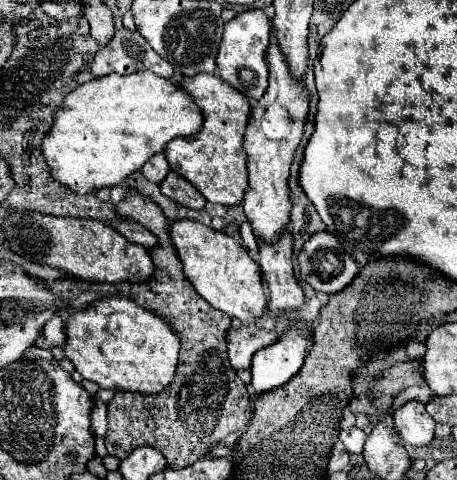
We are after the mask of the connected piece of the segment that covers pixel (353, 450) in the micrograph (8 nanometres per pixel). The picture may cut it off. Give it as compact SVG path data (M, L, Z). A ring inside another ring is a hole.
M354 426L354 428L350 428L350 430L342 430L340 440L344 442L344 446L346 446L346 450L348 450L350 454L362 454L362 446L364 446L364 442L366 442L366 432Z

